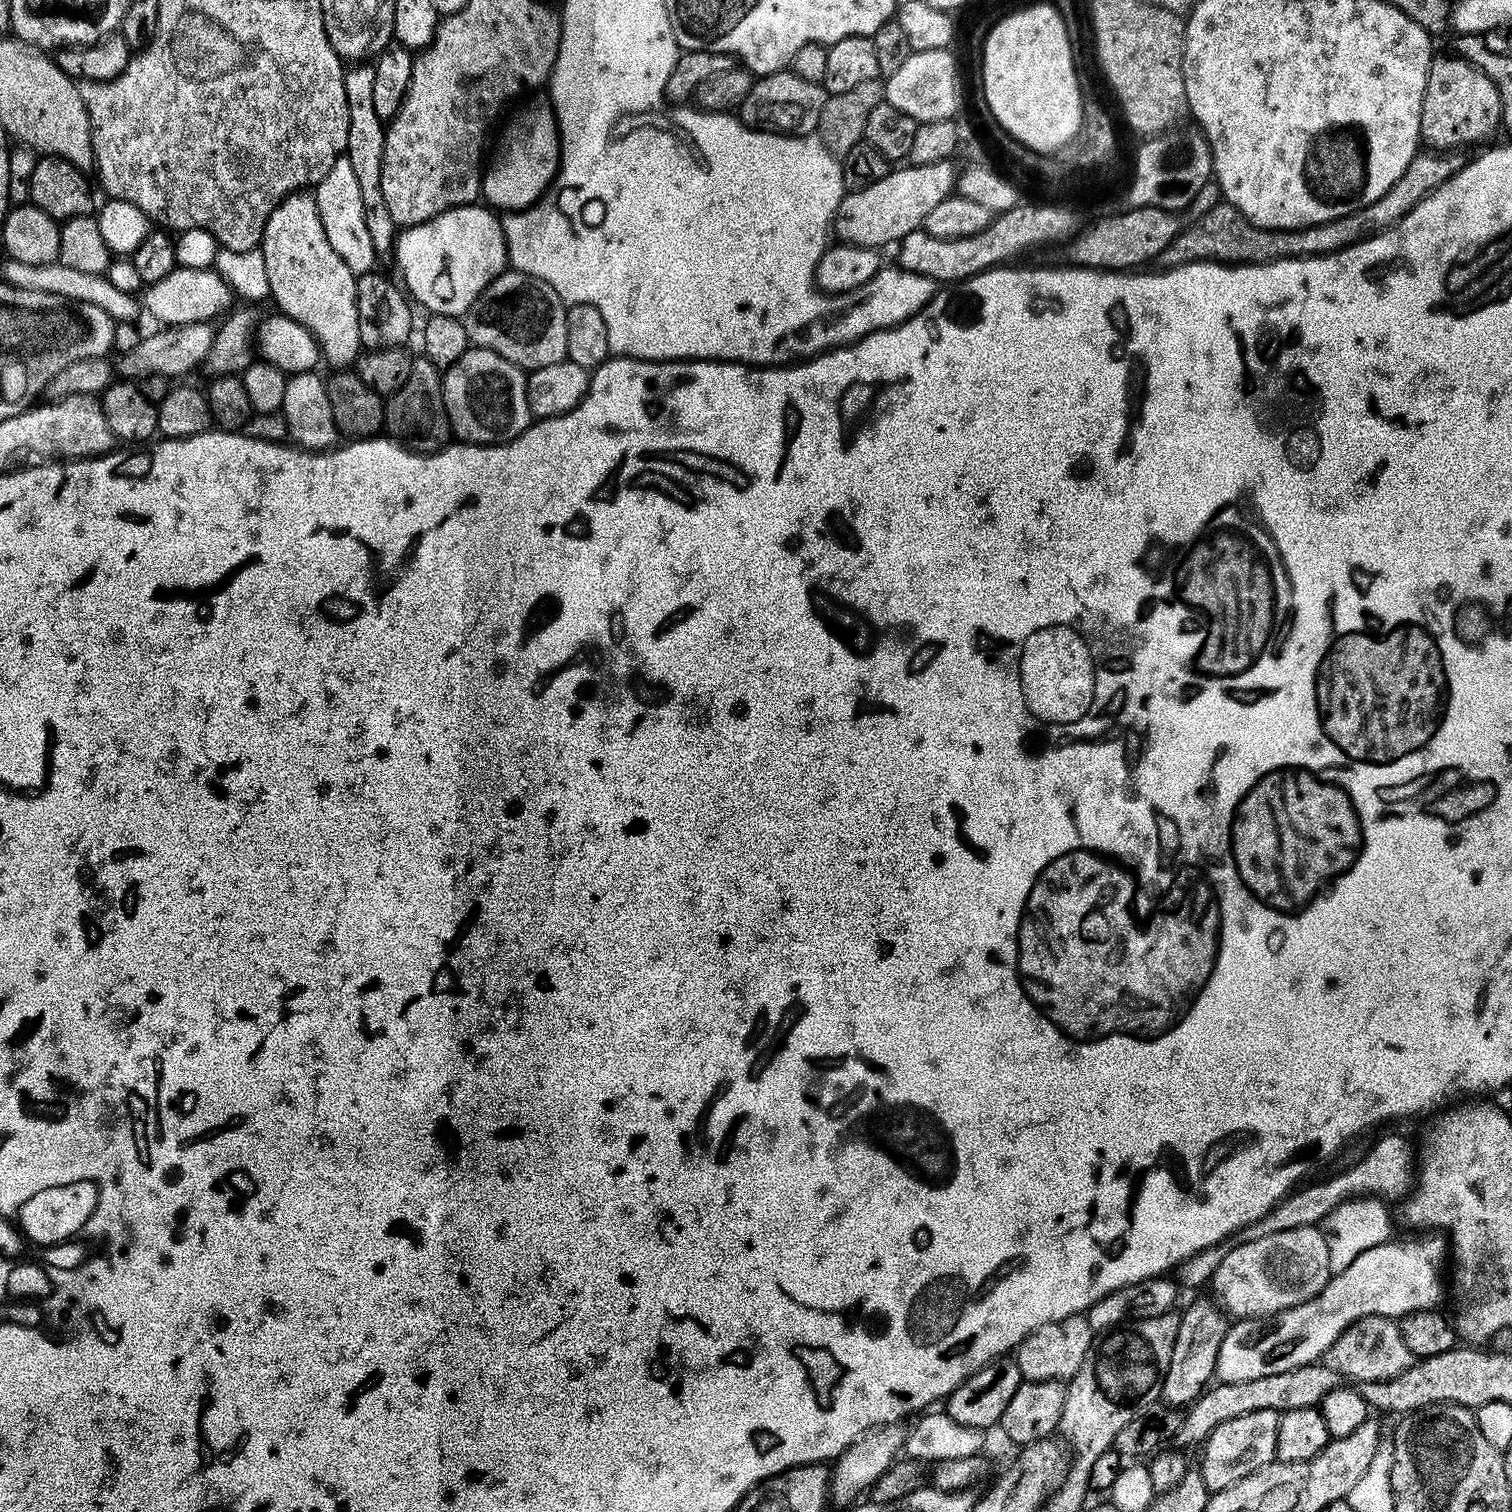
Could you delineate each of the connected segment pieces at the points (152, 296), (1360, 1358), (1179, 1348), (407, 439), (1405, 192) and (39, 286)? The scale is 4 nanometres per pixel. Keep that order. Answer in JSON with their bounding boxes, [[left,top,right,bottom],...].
[[142,266,234,328],[1322,1315,1414,1385],[1161,1300,1230,1408],[383,354,453,454],[1162,148,1470,266],[3,258,142,322]]

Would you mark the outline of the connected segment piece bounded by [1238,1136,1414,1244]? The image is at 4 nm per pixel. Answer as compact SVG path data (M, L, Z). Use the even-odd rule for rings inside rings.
M1384 1136L1353 1168L1346 1169L1341 1176L1336 1176L1333 1180L1326 1181L1325 1184L1305 1183L1289 1192L1257 1224L1240 1229L1238 1233L1239 1243L1245 1244L1254 1238L1262 1238L1266 1234L1274 1234L1282 1230L1311 1228L1319 1225L1321 1222L1327 1221L1328 1215L1338 1205L1353 1198L1403 1197L1409 1191L1413 1178L1414 1148L1408 1145L1408 1140L1404 1136Z

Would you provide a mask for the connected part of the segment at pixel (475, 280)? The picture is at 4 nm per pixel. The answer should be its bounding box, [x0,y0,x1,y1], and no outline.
[394,205,507,317]

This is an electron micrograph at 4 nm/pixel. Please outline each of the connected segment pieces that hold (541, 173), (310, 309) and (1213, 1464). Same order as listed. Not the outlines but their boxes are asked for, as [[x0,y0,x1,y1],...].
[[482,102,560,210],[259,194,362,370],[1198,1409,1281,1493]]

